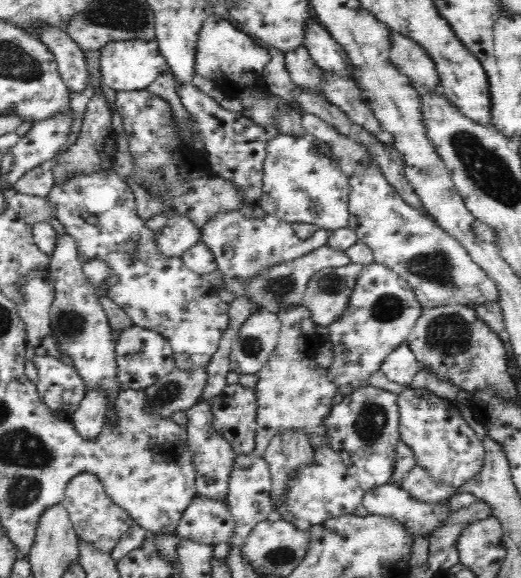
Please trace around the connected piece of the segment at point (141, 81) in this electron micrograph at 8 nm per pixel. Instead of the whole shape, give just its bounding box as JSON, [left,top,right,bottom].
[99,39,173,91]

